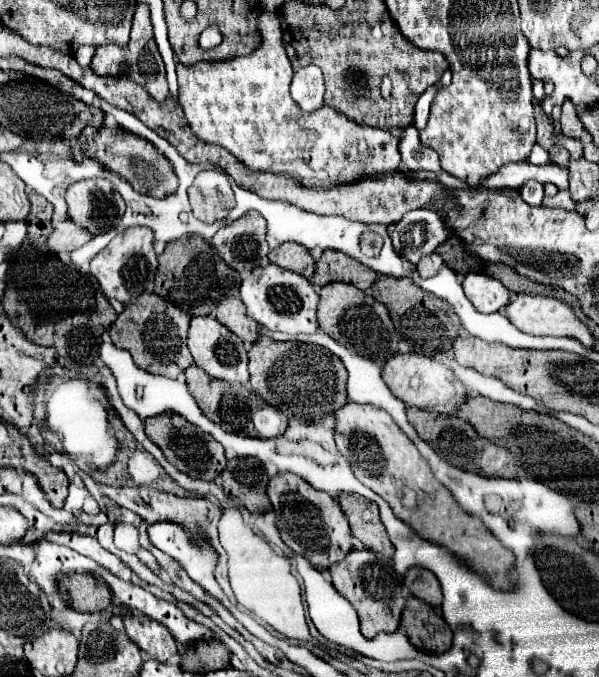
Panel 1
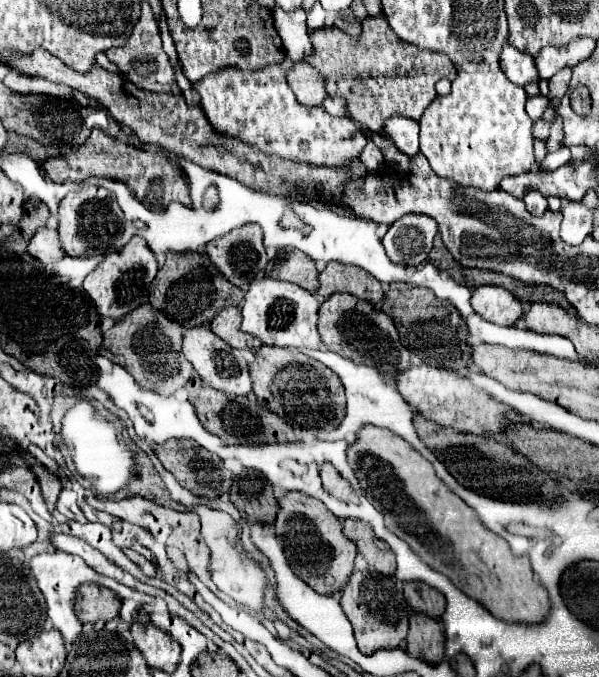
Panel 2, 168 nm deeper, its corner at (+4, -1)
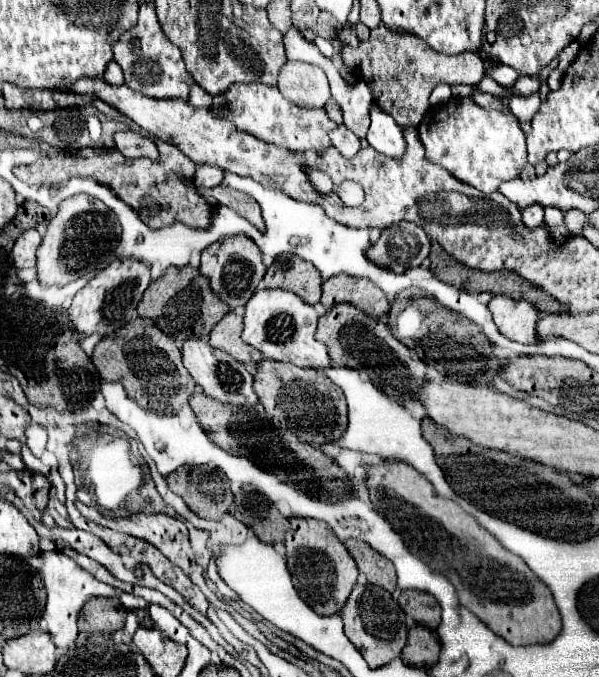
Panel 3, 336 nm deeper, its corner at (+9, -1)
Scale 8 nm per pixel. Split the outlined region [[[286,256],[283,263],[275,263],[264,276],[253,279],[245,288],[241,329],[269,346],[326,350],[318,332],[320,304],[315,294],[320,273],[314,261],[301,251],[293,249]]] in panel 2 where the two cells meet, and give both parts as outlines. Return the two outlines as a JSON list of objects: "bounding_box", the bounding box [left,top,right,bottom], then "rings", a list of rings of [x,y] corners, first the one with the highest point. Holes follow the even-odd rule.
[{"bounding_box":[265,249,320,294],"rings":[[[297,249],[289,251],[286,256],[283,263],[275,263],[271,269],[267,269],[265,275],[295,283],[314,294],[319,286],[318,275],[320,274],[315,268],[314,261]]]},{"bounding_box":[241,275,326,350],"rings":[[[266,275],[253,279],[244,292],[241,304],[244,333],[250,333],[261,344],[283,348],[308,348],[326,350],[318,332],[319,301],[317,294],[297,286],[289,281],[274,279]]]}]

